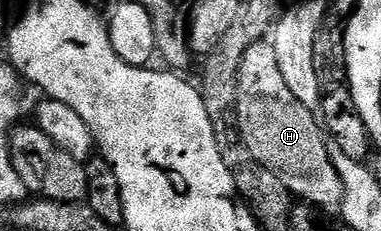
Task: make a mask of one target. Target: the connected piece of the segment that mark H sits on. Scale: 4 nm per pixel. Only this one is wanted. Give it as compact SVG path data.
M264 40L253 44L241 60L235 112L239 137L243 145L247 147L247 151L272 176L279 179L280 184L292 196L316 208L331 208L327 206L335 208L340 205L343 199L343 184L333 166L333 160L330 159L328 135L313 111L305 108L305 105L301 104L292 92L289 92L289 87L285 84L284 77L281 76L280 65L277 64L277 52L274 51L270 41Z

